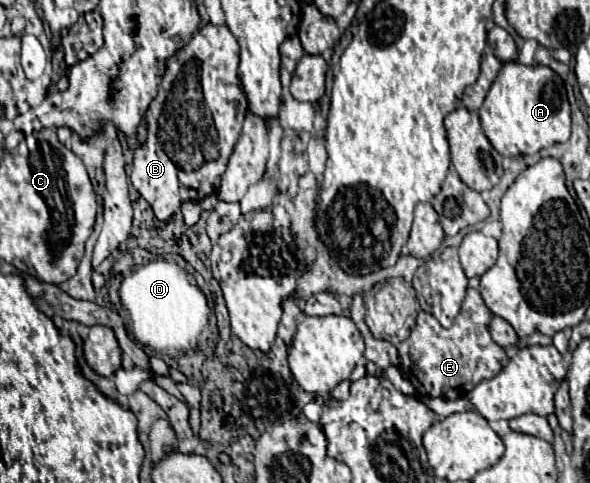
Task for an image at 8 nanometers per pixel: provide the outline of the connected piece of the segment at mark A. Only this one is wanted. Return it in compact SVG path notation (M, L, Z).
M505 62L495 78L479 118L485 136L501 156L533 156L541 148L567 142L571 134L569 100L563 80L547 66L523 66Z

